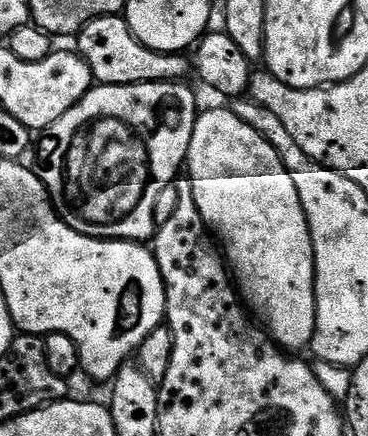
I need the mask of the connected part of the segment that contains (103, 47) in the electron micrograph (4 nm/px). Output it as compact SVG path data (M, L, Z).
M111 16L109 18L97 18L92 20L76 36L77 53L88 64L95 83L103 86L127 86L128 84L144 84L145 82L177 82L185 79L186 73L191 73L192 66L189 61L185 62L182 54L161 54L134 38L134 33L128 28L125 17Z

